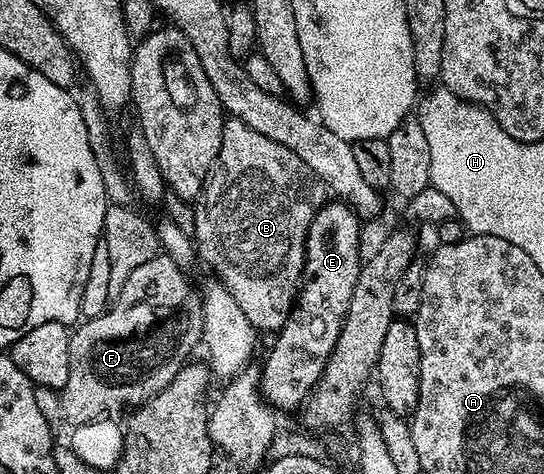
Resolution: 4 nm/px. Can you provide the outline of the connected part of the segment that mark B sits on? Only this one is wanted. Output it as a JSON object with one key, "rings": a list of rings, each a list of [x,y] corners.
{"rings":[[[225,119],[218,158],[204,179],[204,189],[195,205],[195,251],[200,260],[204,259],[216,271],[215,279],[233,296],[249,322],[261,333],[279,333],[296,303],[304,274],[304,243],[314,215],[312,184],[312,171],[298,154],[266,138],[266,134],[258,134],[258,130],[246,126],[241,120]]]}

